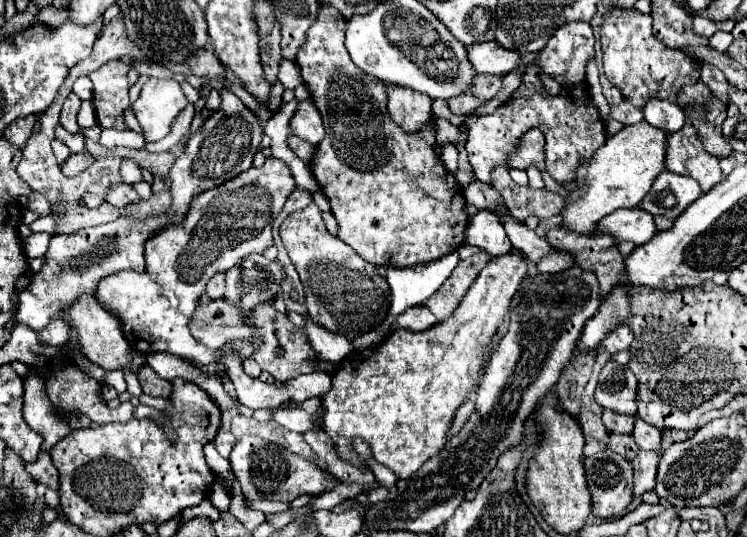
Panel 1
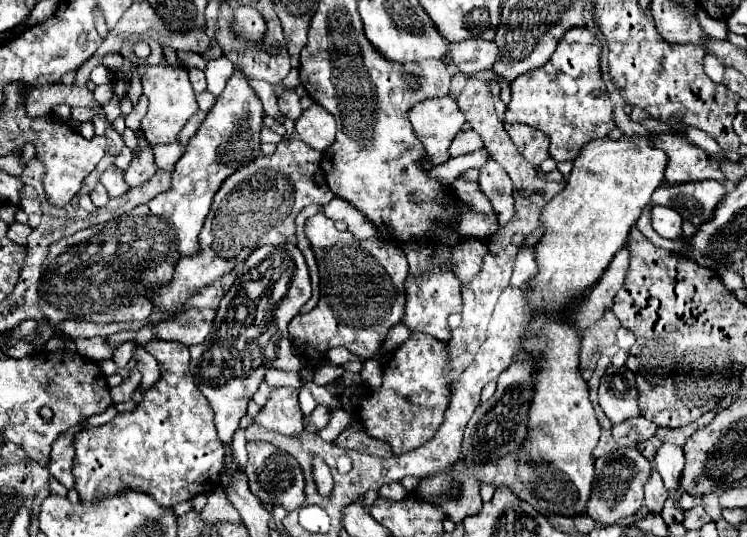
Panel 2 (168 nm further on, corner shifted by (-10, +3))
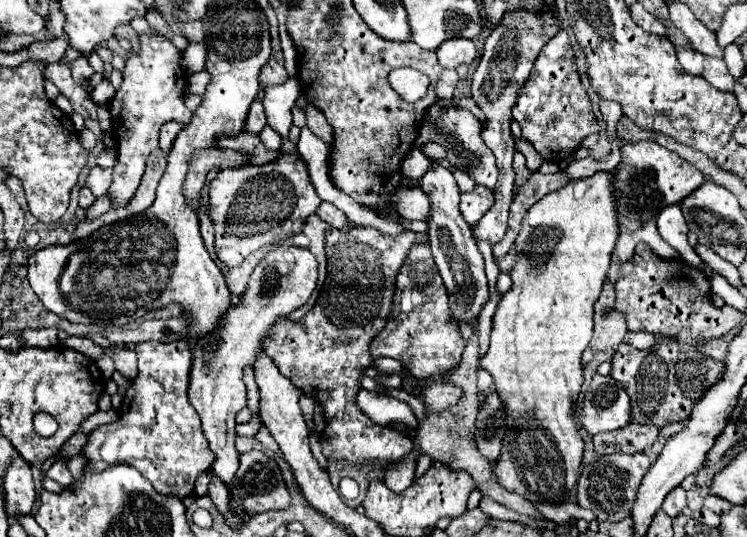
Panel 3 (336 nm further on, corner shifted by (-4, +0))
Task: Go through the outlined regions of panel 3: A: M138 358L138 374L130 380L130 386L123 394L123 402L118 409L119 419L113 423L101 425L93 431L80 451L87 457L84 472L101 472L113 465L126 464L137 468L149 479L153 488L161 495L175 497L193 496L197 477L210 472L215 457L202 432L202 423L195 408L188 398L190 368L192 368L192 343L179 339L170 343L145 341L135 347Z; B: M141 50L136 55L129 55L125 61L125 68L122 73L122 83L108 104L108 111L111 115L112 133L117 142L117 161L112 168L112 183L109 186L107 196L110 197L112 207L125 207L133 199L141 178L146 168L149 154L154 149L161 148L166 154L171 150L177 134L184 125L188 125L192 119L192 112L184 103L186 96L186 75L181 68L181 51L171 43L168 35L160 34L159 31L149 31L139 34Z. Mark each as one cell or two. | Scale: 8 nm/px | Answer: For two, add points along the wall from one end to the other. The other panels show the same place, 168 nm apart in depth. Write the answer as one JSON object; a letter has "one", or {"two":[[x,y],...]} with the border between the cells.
{"A":"one","B":{"two":[[184,124],[178,120],[168,120],[159,129],[158,144],[160,147]]}}

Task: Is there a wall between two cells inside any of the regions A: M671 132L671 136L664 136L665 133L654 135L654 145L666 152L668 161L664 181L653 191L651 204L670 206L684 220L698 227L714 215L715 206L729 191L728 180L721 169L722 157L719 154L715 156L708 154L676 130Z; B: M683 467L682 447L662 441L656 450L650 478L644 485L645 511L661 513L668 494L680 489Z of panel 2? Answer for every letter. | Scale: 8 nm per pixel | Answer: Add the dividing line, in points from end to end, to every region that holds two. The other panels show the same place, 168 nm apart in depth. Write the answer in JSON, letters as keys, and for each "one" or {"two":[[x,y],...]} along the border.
{"A":{"two":[[664,181],[683,182],[711,178],[726,185]]},"B":{"two":[[653,465],[658,471],[659,477],[668,493]]}}

